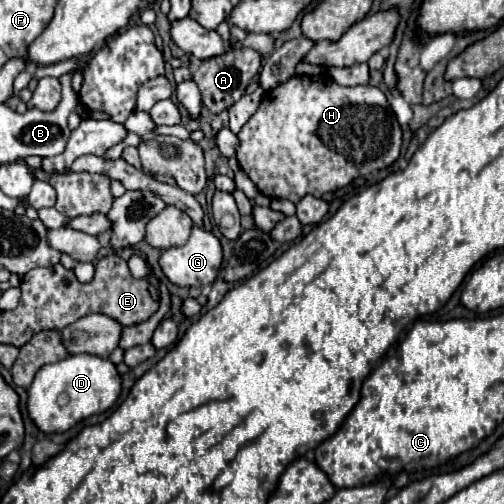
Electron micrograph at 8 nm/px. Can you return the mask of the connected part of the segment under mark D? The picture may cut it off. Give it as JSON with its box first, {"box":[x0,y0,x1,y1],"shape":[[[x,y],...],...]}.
{"box":[28,354,120,434],"shape":[[[92,354],[68,356],[54,364],[44,364],[36,372],[32,386],[28,388],[28,416],[46,434],[66,432],[76,422],[112,408],[118,400],[120,388],[120,374],[108,358],[98,358]]]}

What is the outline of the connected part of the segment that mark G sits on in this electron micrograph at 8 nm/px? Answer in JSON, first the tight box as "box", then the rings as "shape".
{"box":[160,228,222,286],"shape":[[[192,228],[192,234],[184,246],[168,248],[160,254],[160,268],[166,274],[166,278],[176,286],[206,286],[212,284],[218,276],[218,270],[222,266],[222,246],[220,240],[204,230],[204,228]]]}

